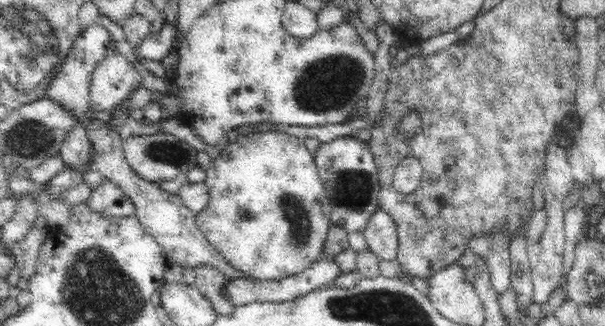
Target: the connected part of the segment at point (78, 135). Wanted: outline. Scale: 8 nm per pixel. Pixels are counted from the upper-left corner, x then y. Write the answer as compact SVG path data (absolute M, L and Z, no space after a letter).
M83 125L73 126L59 150L64 166L81 176L93 169L91 145L86 134Z

